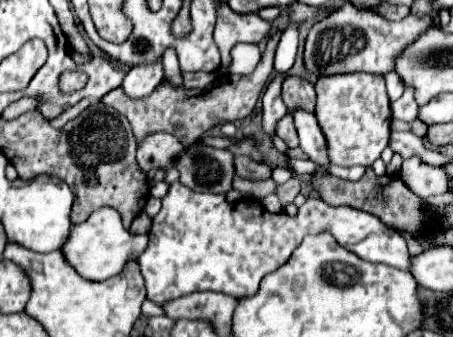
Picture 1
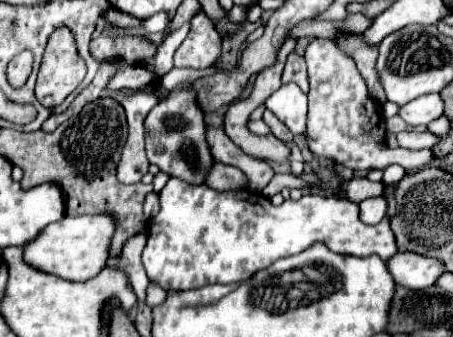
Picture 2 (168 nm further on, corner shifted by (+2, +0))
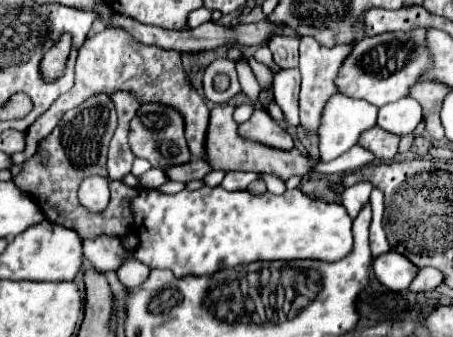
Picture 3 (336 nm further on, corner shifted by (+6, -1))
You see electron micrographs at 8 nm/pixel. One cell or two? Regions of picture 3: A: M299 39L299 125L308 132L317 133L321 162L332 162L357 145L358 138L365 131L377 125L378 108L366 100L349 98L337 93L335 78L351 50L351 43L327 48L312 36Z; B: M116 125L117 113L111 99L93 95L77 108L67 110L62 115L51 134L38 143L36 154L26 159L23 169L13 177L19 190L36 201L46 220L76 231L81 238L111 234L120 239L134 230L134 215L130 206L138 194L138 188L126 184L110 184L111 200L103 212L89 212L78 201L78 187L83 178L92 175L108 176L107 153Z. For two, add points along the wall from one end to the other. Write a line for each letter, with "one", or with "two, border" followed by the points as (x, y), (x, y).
A: two, border (337, 93), (334, 93), (323, 105), (316, 131)
B: one

